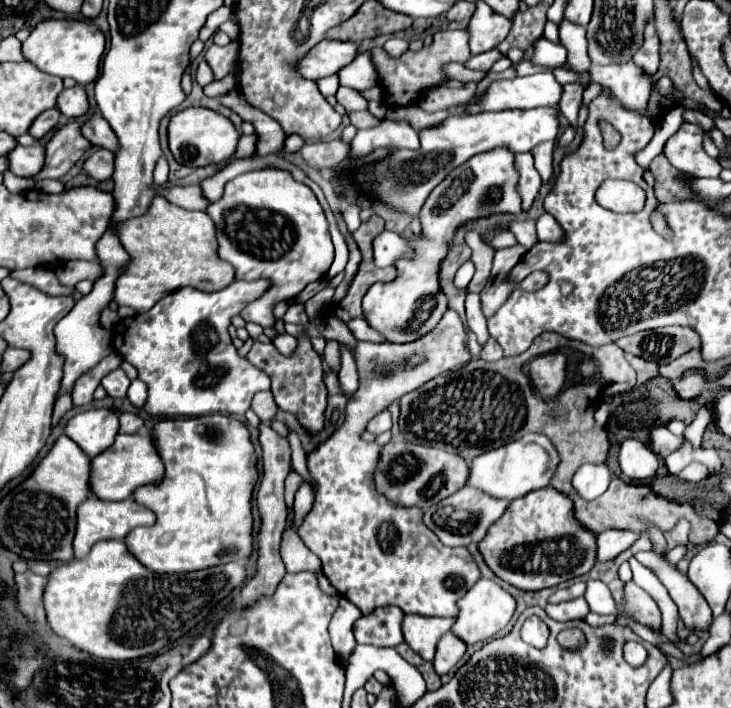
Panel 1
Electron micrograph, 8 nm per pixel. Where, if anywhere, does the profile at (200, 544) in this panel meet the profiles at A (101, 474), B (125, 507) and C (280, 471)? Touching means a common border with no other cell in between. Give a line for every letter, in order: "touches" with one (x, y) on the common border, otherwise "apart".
A: touches (162, 462)
B: touches (142, 525)
C: touches (254, 542)

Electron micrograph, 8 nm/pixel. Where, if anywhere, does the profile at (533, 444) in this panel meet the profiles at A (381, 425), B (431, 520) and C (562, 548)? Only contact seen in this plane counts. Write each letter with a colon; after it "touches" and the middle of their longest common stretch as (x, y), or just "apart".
A: apart
B: touches (487, 492)
C: touches (530, 491)

